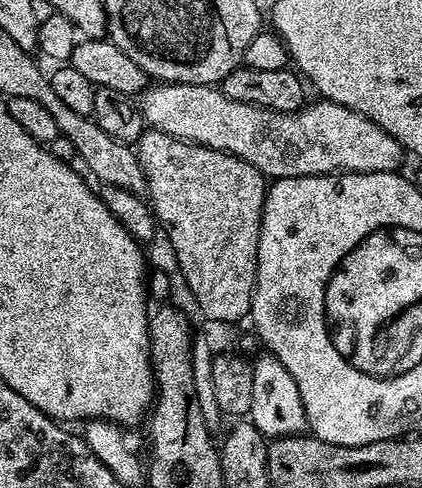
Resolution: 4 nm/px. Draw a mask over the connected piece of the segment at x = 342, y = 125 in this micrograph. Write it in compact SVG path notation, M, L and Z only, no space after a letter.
M155 83L143 90L137 106L150 128L160 129L162 133L179 137L183 141L192 141L194 145L231 153L245 163L257 167L257 171L261 171L268 179L326 173L394 173L400 168L398 165L402 163L403 157L405 158L403 145L397 143L397 139L393 139L389 131L377 127L377 123L373 123L365 115L326 99L315 99L312 105L311 102L304 104L295 113L282 113L249 103L237 103L237 99L229 99L223 94L222 88L214 85Z

